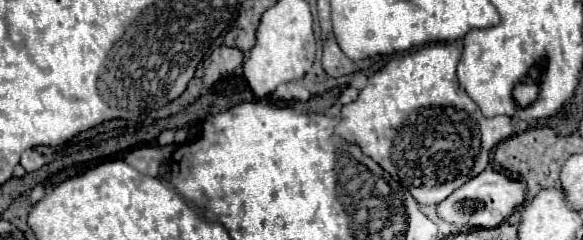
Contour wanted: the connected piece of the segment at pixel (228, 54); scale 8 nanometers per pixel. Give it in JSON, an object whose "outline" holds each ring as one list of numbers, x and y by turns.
{"outline":[[220,46,204,62,204,84,212,86,224,72,234,72,244,60,244,52,230,46]]}

